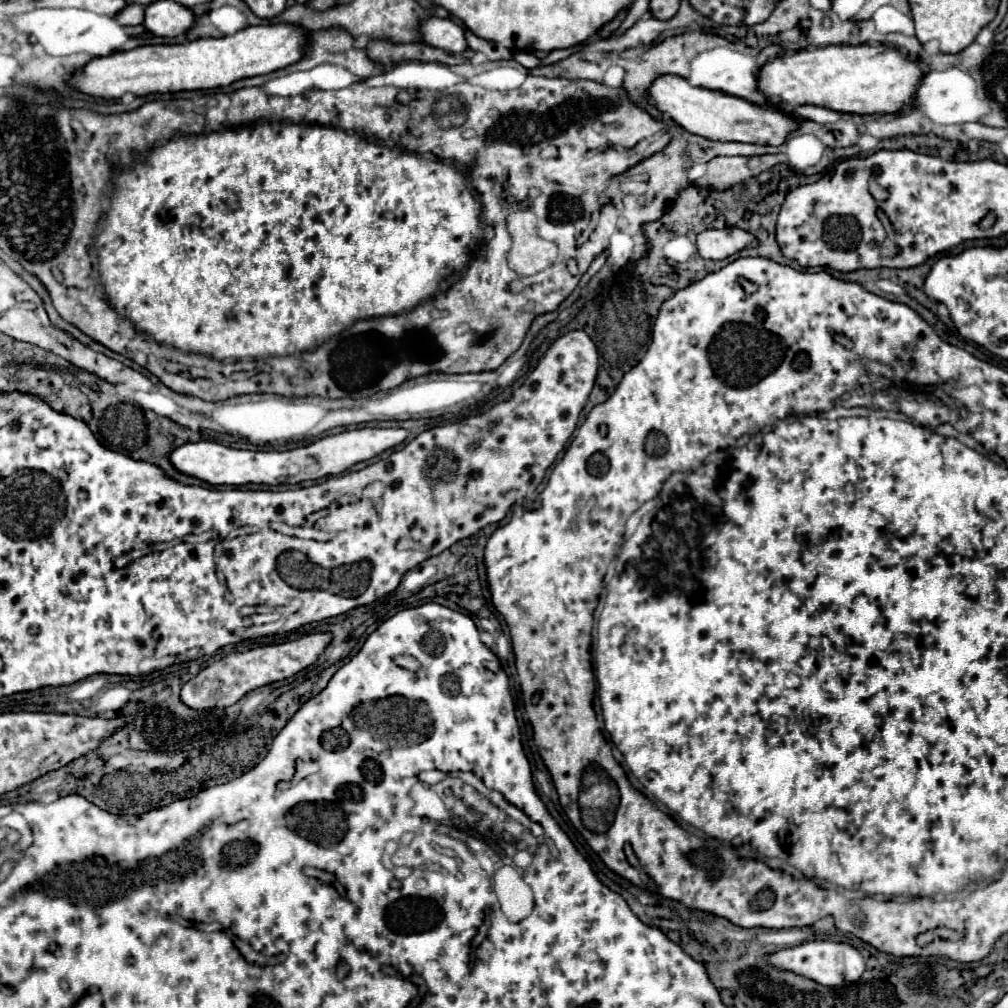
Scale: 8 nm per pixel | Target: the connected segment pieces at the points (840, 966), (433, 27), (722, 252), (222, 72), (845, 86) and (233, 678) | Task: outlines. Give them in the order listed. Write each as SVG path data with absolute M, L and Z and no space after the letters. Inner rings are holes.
M809 941L791 949L779 949L775 953L765 955L765 961L769 961L769 965L773 965L775 969L785 969L809 977L811 981L817 981L819 985L825 987L841 987L845 983L853 983L865 971L863 957L855 947L847 943L831 943L831 941Z
M431 15L425 21L421 21L417 31L421 35L421 41L429 47L437 47L447 53L463 53L467 49L463 29L449 19Z
M735 227L707 229L697 237L699 255L705 259L725 259L749 245L755 245L753 235Z
M277 23L245 27L235 35L219 39L203 37L181 45L145 45L131 51L115 51L105 57L95 57L85 67L75 69L67 85L79 93L101 99L121 99L125 93L145 97L225 87L237 79L265 75L299 61L305 35L307 33L299 27Z
M827 45L783 53L769 59L757 75L757 91L771 103L817 105L841 113L899 113L911 105L921 71L897 49L879 45Z
M309 633L295 641L285 641L279 645L265 645L257 649L249 649L245 653L231 653L213 665L205 667L199 675L187 681L181 689L181 701L191 709L213 709L213 707L229 707L245 697L249 691L255 691L263 685L283 681L299 673L301 669L313 665L325 647L331 643L331 633Z

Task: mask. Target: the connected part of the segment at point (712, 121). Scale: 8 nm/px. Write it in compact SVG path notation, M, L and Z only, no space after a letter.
M677 75L655 77L647 89L647 99L655 109L669 115L677 125L681 125L689 133L711 141L739 141L777 147L783 145L787 135L799 127L799 121L781 109L755 105L747 99L733 97L721 91L693 87L687 79Z

